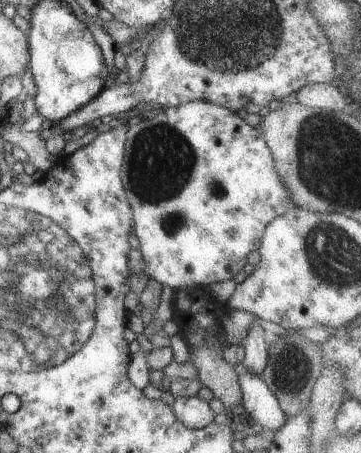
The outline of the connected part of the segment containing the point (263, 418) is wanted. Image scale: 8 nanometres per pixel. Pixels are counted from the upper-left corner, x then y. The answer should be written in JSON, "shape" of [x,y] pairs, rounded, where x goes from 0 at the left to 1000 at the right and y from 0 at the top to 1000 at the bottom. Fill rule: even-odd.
{"shape":[[[668,799],[648,806],[648,815],[668,854],[668,901],[687,914],[693,932],[712,929],[726,945],[756,956],[778,947],[795,916],[778,907],[767,879],[723,841],[723,830],[690,823]]]}

